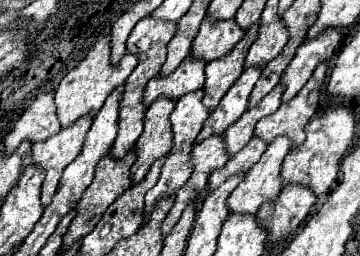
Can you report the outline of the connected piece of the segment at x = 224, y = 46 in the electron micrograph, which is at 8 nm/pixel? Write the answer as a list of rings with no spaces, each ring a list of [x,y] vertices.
[[[205,17],[205,21],[201,23],[201,29],[199,29],[199,35],[193,41],[191,55],[205,59],[205,61],[219,59],[219,57],[227,55],[243,35],[245,35],[245,31],[237,27],[235,19],[221,21],[221,19]]]

